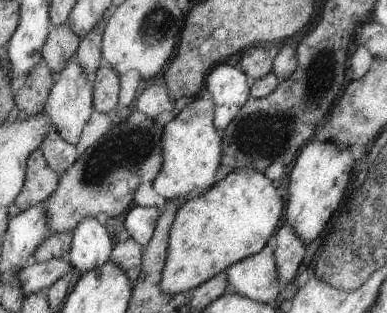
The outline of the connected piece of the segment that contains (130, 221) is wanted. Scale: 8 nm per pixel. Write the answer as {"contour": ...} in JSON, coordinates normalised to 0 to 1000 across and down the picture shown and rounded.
{"contour":[[[349,658],[323,687],[320,725],[339,760],[375,789],[390,770],[411,690],[411,665]]]}

